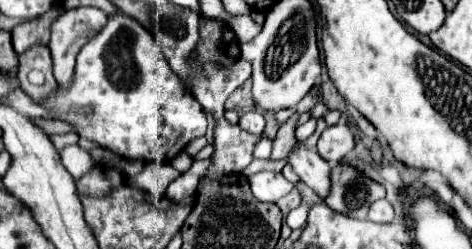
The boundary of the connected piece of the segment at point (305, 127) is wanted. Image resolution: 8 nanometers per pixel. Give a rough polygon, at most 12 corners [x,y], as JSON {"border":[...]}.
{"border":[[309,118],[297,126],[295,136],[307,140],[317,128],[317,120]]}

